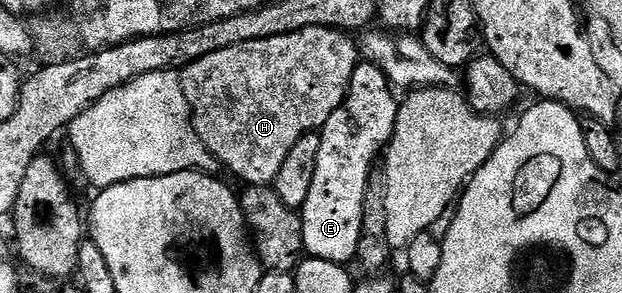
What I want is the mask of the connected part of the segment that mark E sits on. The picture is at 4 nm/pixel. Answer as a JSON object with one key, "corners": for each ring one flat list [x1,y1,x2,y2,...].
{"corners":[[360,61,356,66,351,83,347,89,345,100,329,116,319,134,321,152,317,152,317,172,313,172,313,185,309,188,309,200,305,200,301,217,303,219,303,248,310,257,329,260,340,264,350,263,357,255,357,244,361,240,361,216,365,204,365,192,371,179,371,171,376,169,375,157,382,155,387,143,393,136,393,128,397,124,399,102,395,98,396,91,381,72,371,62]]}

